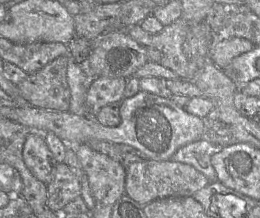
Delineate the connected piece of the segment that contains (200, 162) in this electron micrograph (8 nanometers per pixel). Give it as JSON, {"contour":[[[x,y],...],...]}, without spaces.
{"contour":[[[201,139],[179,148],[171,160],[193,166],[210,182],[214,182],[217,181],[217,173],[212,165],[211,157],[220,152],[222,148],[222,146]]]}

